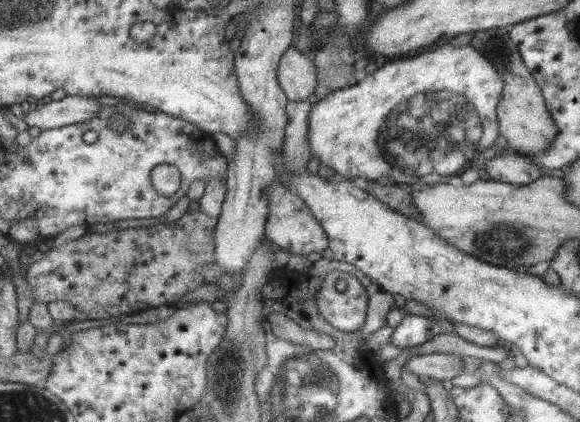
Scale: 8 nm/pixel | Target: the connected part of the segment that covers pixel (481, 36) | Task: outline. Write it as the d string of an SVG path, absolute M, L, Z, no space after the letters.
M504 27L476 31L469 41L484 58L491 62L496 74L502 79L501 94L495 106L495 119L498 123L499 135L514 150L526 155L543 151L552 139L555 139L556 127L544 107L540 89L532 78L530 71L521 59L517 46L512 42Z

